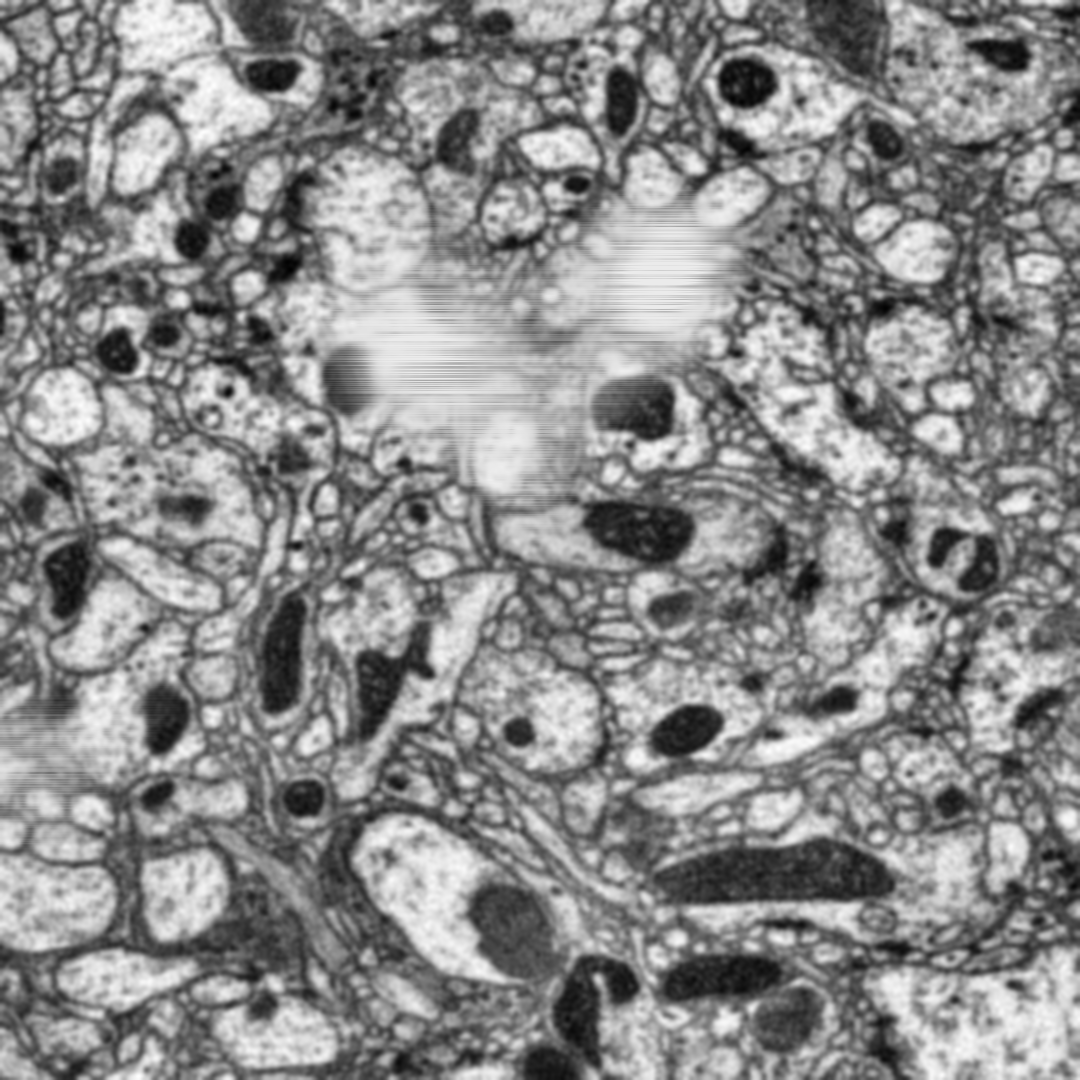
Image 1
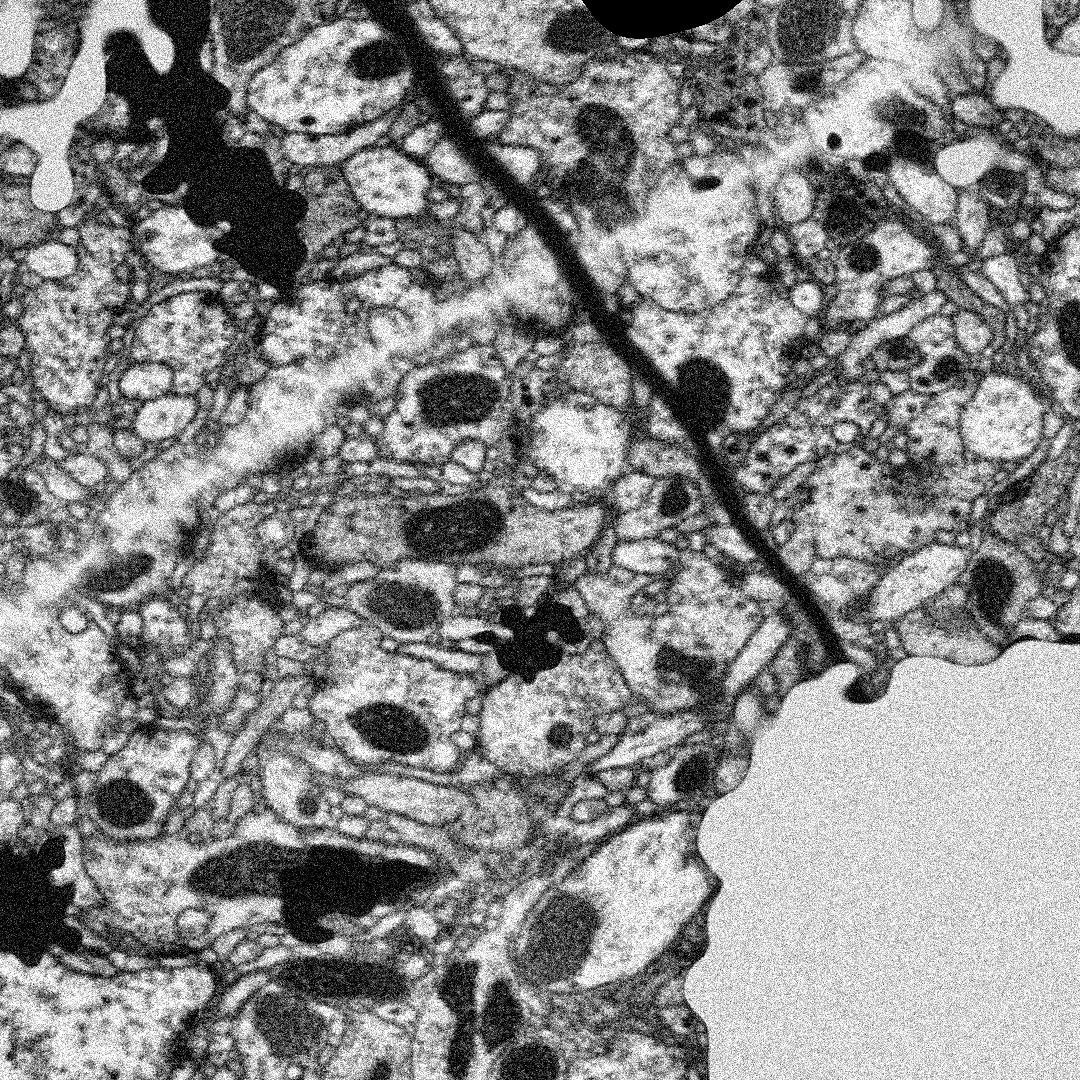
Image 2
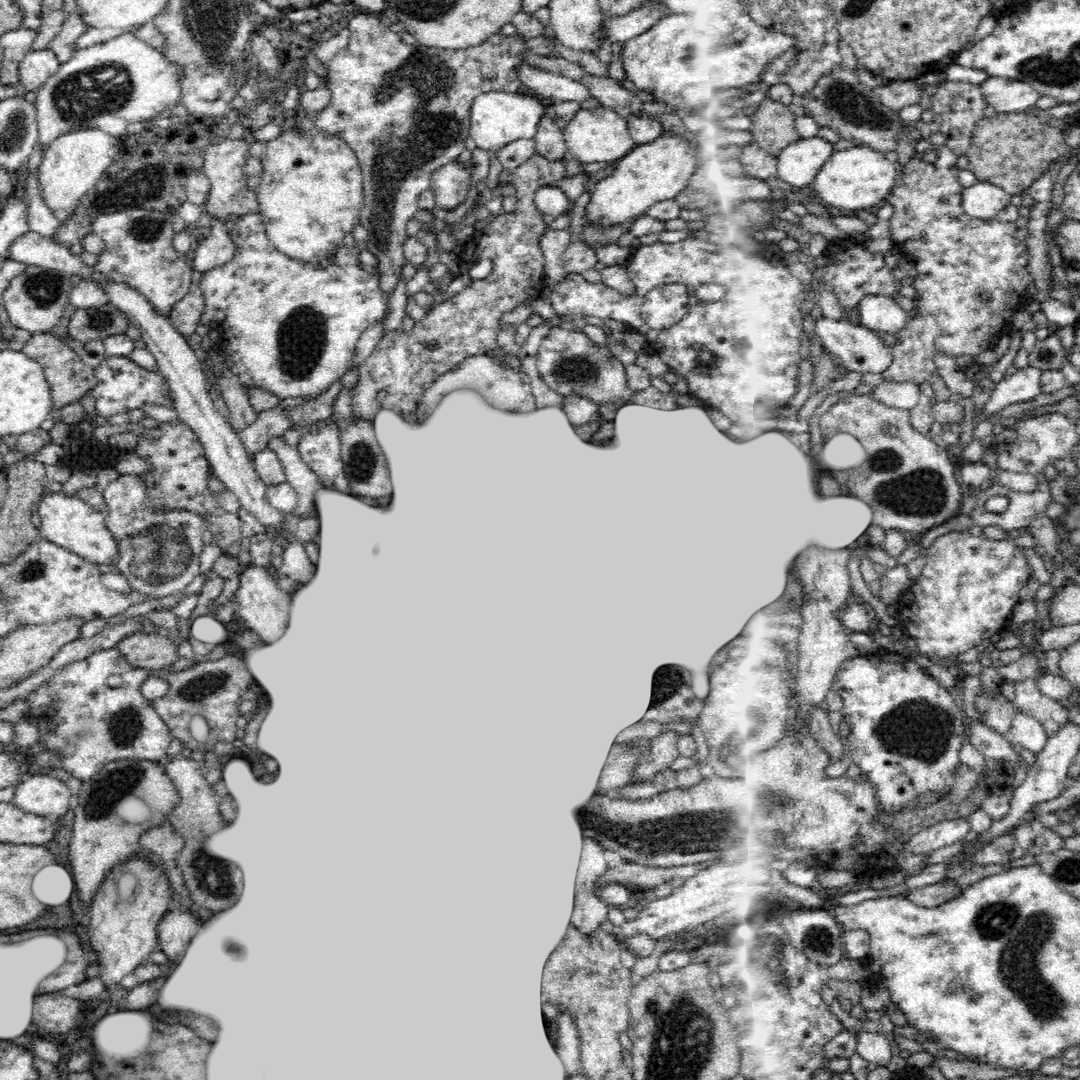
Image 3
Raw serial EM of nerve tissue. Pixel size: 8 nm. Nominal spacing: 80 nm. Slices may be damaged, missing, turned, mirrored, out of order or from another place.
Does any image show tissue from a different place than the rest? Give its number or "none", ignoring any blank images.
none

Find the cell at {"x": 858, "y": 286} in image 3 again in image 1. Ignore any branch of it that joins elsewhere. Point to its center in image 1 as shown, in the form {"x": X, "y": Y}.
{"x": 907, "y": 345}

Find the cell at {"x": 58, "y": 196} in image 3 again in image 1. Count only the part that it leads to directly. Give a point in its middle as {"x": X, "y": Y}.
{"x": 148, "y": 146}

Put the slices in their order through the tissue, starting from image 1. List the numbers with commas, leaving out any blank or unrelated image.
1, 2, 3

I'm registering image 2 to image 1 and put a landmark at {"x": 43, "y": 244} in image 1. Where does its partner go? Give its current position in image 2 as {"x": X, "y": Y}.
{"x": 1021, "y": 254}

